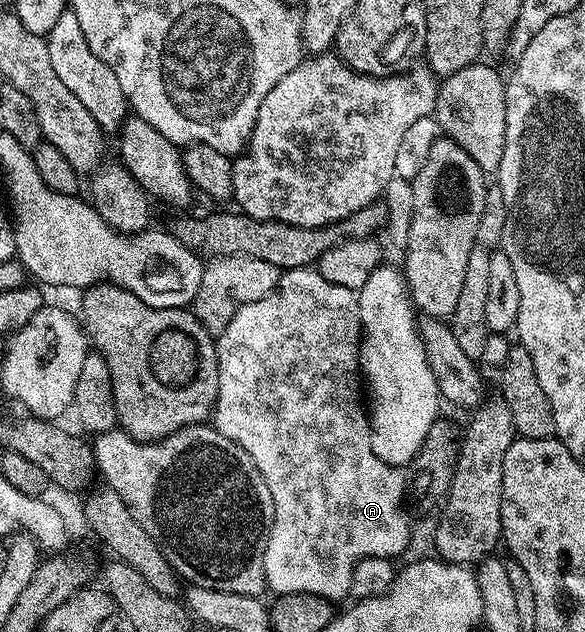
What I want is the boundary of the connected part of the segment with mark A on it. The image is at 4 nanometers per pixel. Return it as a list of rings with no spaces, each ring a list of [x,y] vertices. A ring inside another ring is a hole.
[[[302,266],[296,270],[282,271],[274,292],[261,300],[253,300],[253,304],[242,306],[232,318],[228,318],[227,327],[217,335],[215,351],[219,365],[219,391],[213,411],[213,428],[221,432],[221,436],[245,448],[245,452],[249,452],[253,464],[257,464],[257,472],[265,476],[269,496],[273,496],[269,537],[266,539],[267,547],[264,550],[262,547],[261,550],[267,590],[270,593],[273,592],[272,595],[312,594],[318,598],[326,598],[332,604],[338,603],[338,598],[348,597],[351,594],[355,565],[362,558],[395,560],[411,542],[411,522],[407,519],[406,512],[402,510],[403,498],[405,502],[405,495],[409,490],[405,478],[403,482],[404,471],[398,466],[385,464],[385,460],[381,460],[377,452],[373,452],[369,414],[365,409],[364,399],[361,397],[359,344],[362,332],[358,293],[349,288],[341,288],[341,284],[329,284],[329,280],[325,280],[325,276],[321,276],[318,269]]]

